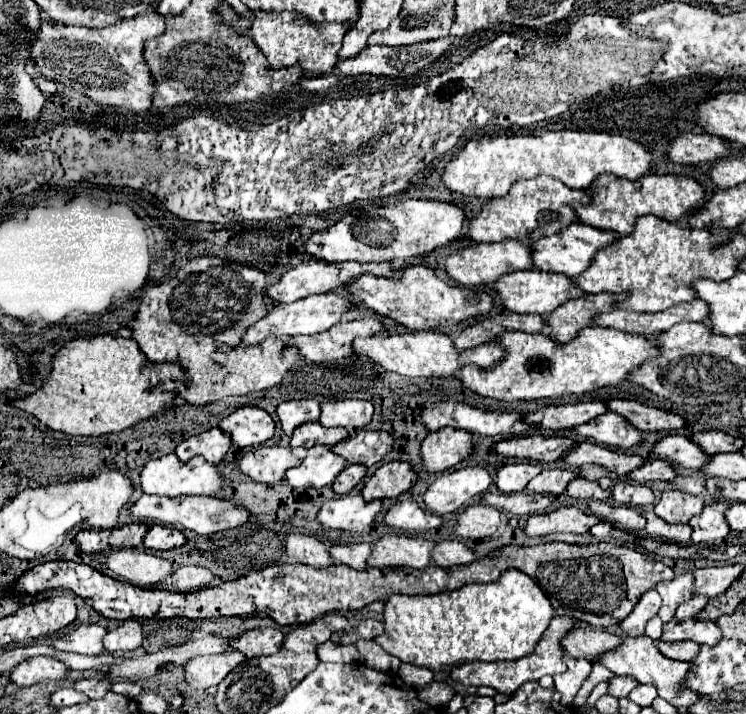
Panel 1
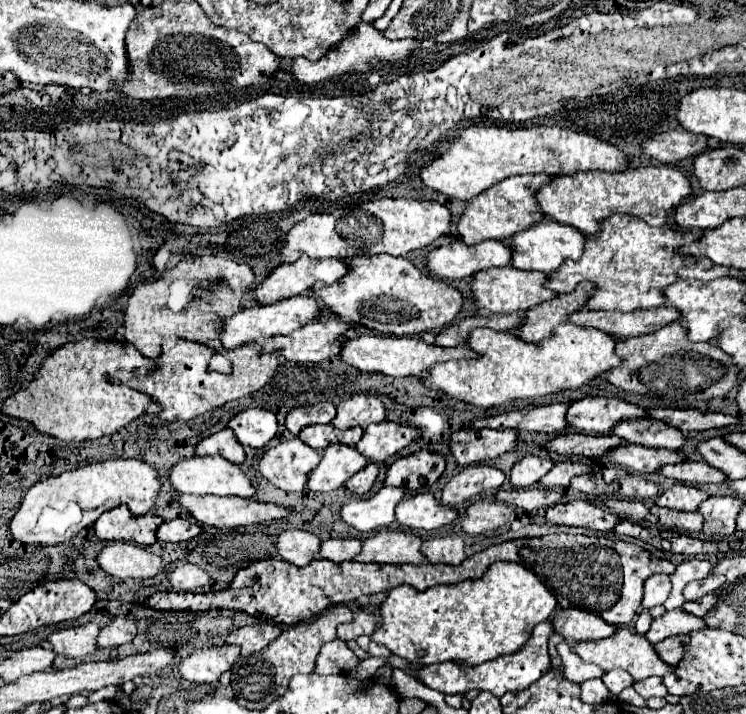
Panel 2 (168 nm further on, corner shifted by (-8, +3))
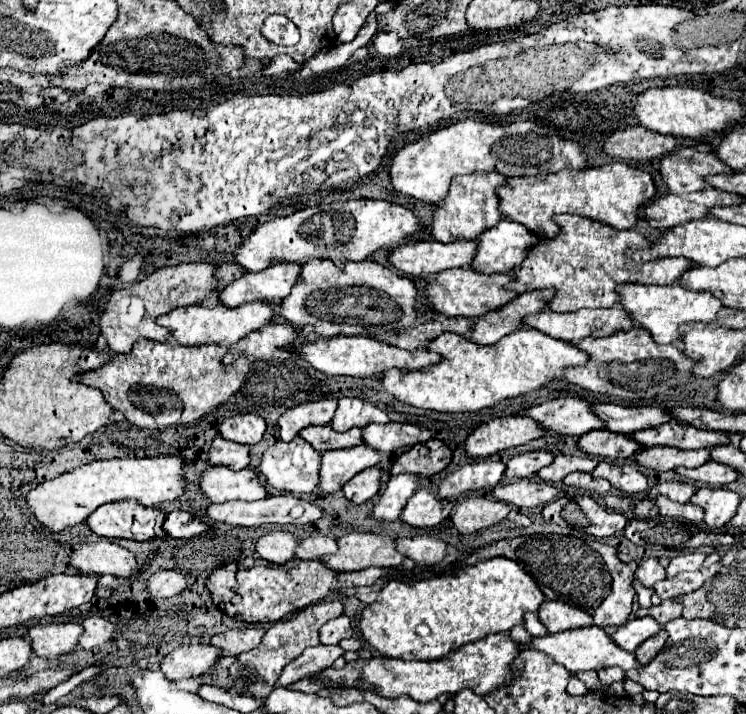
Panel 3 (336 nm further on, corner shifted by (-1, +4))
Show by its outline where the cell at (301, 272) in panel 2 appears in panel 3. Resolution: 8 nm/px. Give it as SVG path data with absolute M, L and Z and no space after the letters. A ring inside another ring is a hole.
M279 262L261 272L247 272L221 292L221 302L237 308L255 300L283 300L301 276L301 262Z

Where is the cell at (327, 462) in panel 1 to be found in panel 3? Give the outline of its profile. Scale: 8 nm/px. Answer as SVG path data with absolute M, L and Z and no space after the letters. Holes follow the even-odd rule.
M365 444L347 448L347 450L327 450L321 454L317 488L321 494L337 492L357 472L377 466L379 460L381 460L381 454L377 454L377 450L371 450Z

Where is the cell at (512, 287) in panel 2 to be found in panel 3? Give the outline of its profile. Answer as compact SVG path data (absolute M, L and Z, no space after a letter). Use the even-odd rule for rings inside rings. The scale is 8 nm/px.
M457 268L457 270L445 270L437 274L435 280L429 282L427 288L427 300L429 304L445 314L445 316L485 316L487 312L493 312L497 308L503 308L511 300L515 300L519 294L515 290L509 290L507 286L513 282L513 276L509 274L481 274L473 268Z

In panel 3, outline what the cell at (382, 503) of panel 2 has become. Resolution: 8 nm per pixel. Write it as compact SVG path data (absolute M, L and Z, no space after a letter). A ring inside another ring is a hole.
M413 474L391 476L385 492L381 494L379 502L371 508L369 516L375 520L397 520L401 514L401 508L411 498L411 494L417 490L417 482L419 478Z

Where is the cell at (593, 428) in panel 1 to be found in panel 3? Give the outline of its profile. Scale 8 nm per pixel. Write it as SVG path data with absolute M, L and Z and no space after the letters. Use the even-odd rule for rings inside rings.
M677 420L665 422L657 428L647 428L629 434L631 440L639 442L641 446L673 446L679 450L697 450L697 448L711 448L715 444L725 444L729 438L721 432L699 430L689 424L681 424Z

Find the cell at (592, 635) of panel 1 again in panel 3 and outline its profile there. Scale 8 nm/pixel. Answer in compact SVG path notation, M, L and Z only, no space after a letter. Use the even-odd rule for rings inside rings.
M545 600L537 616L551 634L575 630L575 628L587 628L593 624L591 616L585 614L585 610L569 606L565 602L557 602L557 600Z

